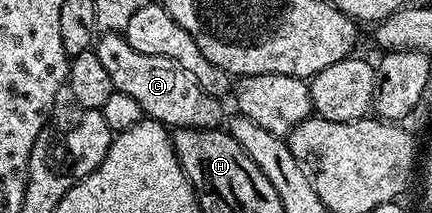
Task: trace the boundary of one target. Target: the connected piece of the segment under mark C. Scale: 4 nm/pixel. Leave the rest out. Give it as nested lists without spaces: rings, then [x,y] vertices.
[[[106,32],[97,39],[93,47],[94,54],[100,56],[100,64],[108,71],[114,89],[132,96],[136,104],[140,104],[143,115],[155,118],[167,128],[179,130],[213,130],[221,127],[223,99],[208,96],[180,64],[168,60],[164,56],[148,56],[144,52],[136,52],[132,44],[118,32]]]

